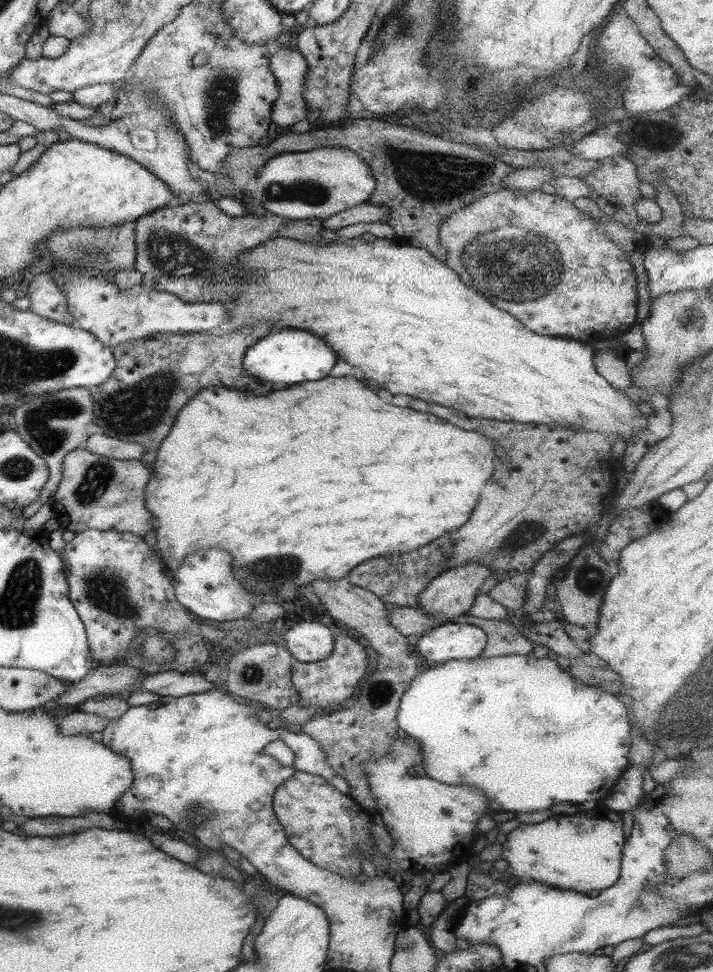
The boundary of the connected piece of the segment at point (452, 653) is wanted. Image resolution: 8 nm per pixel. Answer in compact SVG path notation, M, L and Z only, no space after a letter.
M443 623L428 630L418 640L419 657L437 663L469 660L482 653L486 634L481 628L464 623Z

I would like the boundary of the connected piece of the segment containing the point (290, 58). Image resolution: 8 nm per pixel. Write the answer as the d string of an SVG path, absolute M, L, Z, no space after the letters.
M294 47L281 48L270 55L269 71L277 81L278 97L271 105L271 120L275 126L285 128L305 120L307 102L301 94L301 83L307 73L305 59Z

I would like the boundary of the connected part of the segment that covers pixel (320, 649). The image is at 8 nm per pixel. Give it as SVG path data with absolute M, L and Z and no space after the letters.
M299 621L284 634L285 649L291 658L302 663L323 660L333 650L333 635L329 628L316 621Z

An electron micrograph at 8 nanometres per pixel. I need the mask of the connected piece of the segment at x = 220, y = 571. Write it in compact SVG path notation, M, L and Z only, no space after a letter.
M219 548L199 550L185 557L177 569L163 566L163 570L173 586L178 604L199 618L215 622L237 620L247 616L247 612L251 612L258 605L255 602L257 596L247 592L247 587L241 586L233 578L231 556Z

